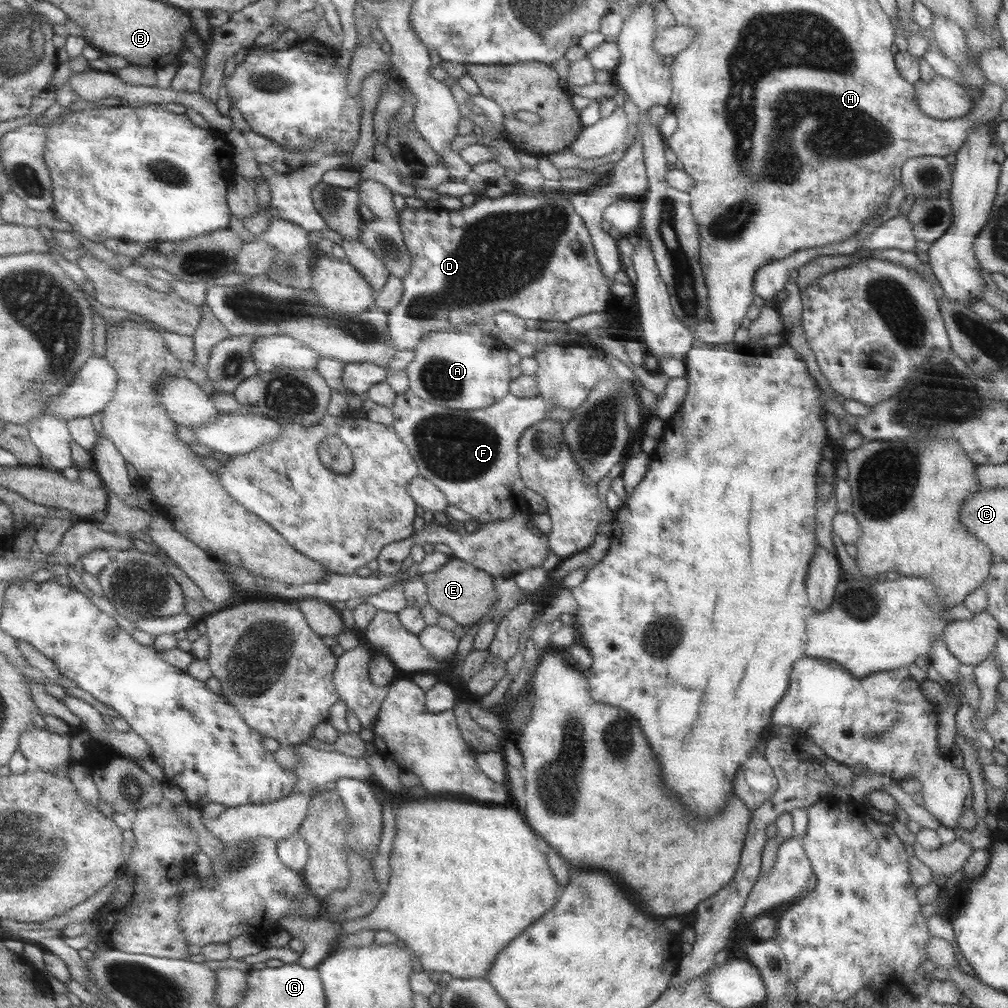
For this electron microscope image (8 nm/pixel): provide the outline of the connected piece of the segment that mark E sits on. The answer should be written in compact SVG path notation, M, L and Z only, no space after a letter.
M455 557L438 572L423 574L423 579L428 583L431 604L441 614L453 616L461 625L480 622L499 601L495 576L462 558Z

